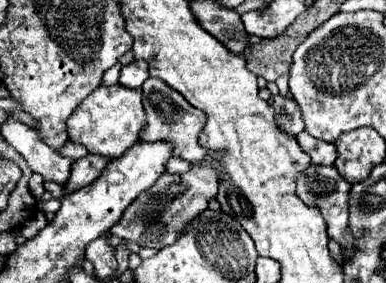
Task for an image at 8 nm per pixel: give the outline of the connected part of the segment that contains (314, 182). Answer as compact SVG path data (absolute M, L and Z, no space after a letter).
M308 165L308 171L302 171L298 175L298 183L296 183L296 195L304 203L320 209L320 213L324 215L324 221L326 221L326 227L328 227L328 235L342 245L344 259L348 259L354 253L352 235L348 233L348 191L350 191L350 183L342 175L338 175L334 165L330 165L330 167Z

